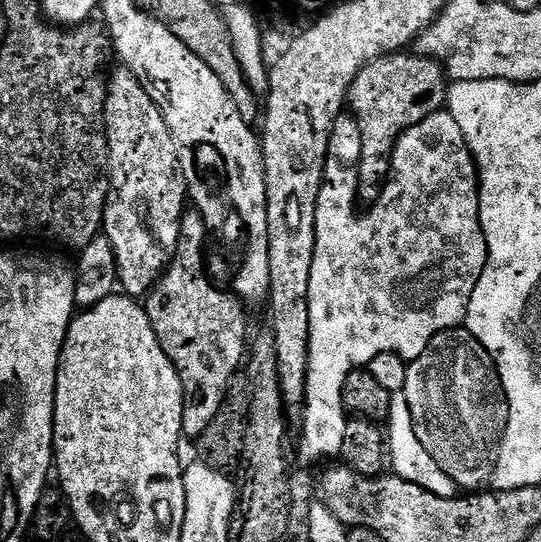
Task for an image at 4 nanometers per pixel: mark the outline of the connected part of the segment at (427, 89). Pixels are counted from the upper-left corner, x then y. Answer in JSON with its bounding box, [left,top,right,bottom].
[347,51,449,190]

